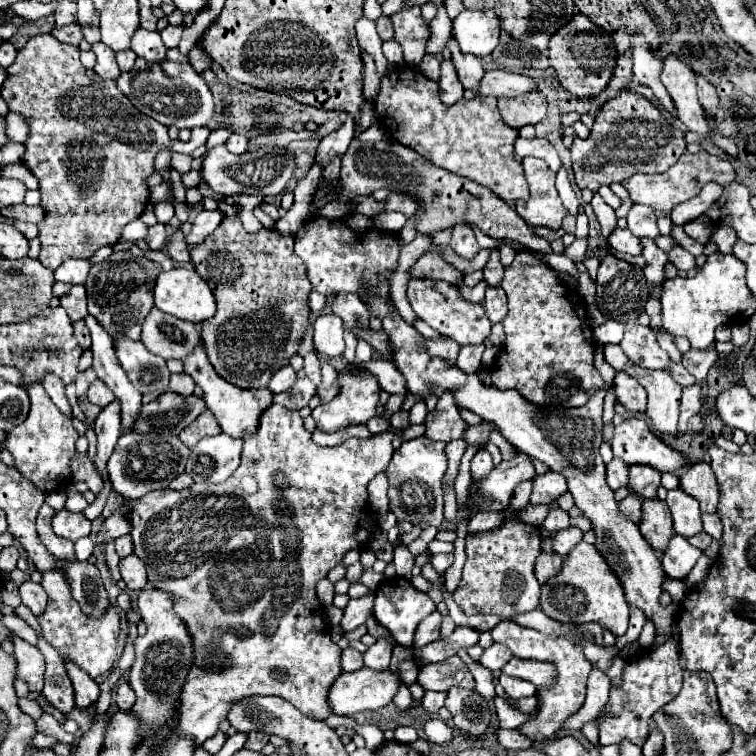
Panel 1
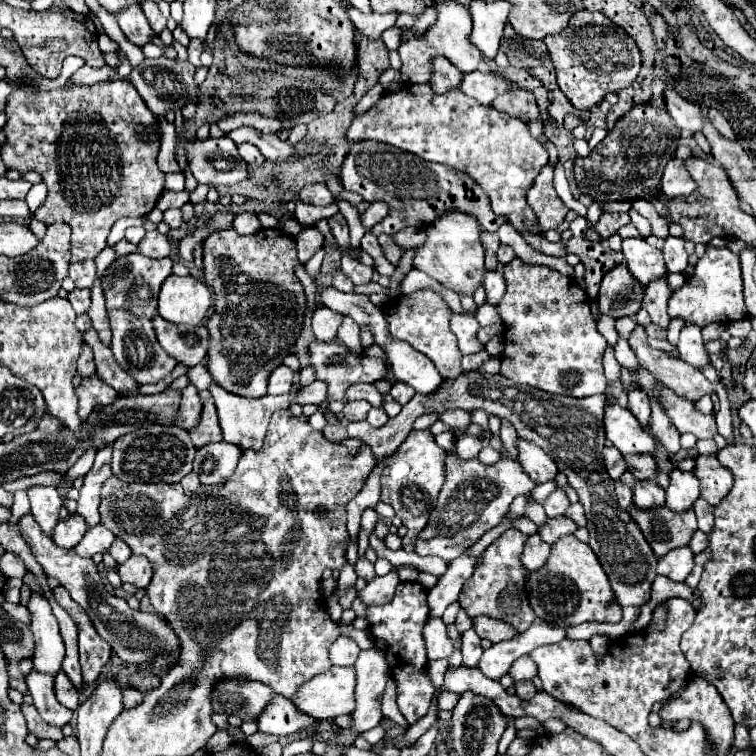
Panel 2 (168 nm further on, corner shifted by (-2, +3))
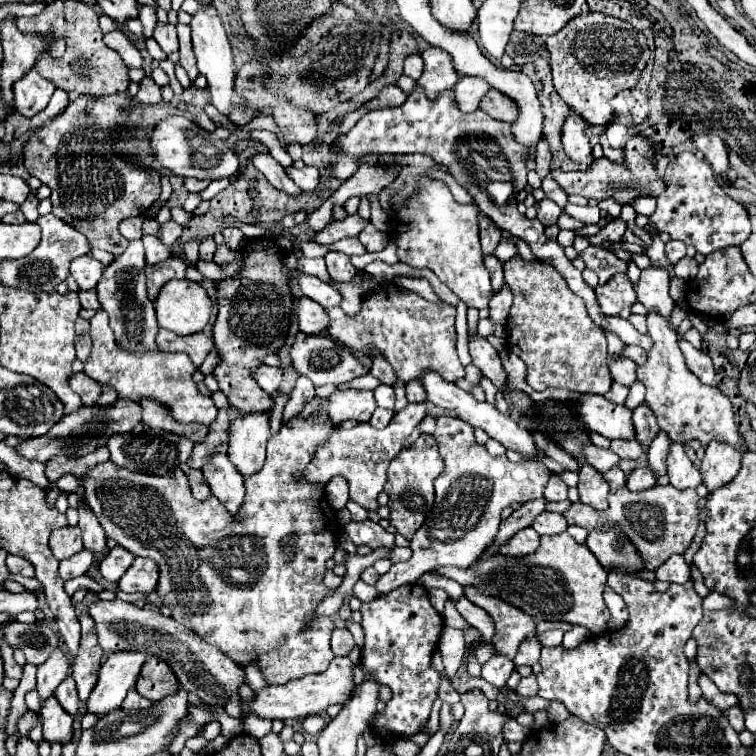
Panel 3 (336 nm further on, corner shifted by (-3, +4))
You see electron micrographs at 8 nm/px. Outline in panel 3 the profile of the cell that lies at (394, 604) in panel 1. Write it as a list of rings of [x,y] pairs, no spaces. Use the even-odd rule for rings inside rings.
[[[419,583],[403,585],[389,595],[363,603],[361,615],[365,631],[365,645],[361,651],[363,671],[371,673],[381,685],[389,685],[393,691],[393,699],[387,703],[385,711],[375,715],[373,727],[383,741],[395,739],[395,735],[419,733],[437,701],[441,683],[441,675],[431,667],[431,653],[437,649],[443,619],[431,607],[427,589]]]

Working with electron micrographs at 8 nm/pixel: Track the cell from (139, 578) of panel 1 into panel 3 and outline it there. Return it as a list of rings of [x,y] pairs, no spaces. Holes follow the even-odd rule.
[[[135,557],[131,567],[119,579],[119,589],[127,593],[151,593],[159,579],[159,567],[145,557]]]

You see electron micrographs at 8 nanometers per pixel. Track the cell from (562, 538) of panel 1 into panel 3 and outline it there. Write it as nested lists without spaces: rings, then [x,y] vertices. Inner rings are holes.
[[[543,511],[535,521],[533,521],[533,529],[539,535],[555,535],[555,533],[563,533],[567,531],[567,521],[563,519],[563,515],[559,513],[547,513]]]

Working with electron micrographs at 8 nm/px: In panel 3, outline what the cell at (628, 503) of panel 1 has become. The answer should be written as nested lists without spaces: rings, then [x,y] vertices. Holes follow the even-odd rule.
[[[613,467],[613,469],[609,469],[605,475],[605,481],[609,483],[609,489],[611,489],[611,493],[613,491],[619,491],[619,489],[623,489],[623,485],[625,485],[625,481],[627,481],[627,475],[619,469],[619,467]]]

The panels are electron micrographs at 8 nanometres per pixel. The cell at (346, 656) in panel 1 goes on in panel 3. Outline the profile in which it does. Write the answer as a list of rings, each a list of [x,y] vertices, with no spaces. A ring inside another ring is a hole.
[[[335,629],[333,631],[331,649],[337,657],[347,657],[353,647],[355,647],[355,643],[353,643],[353,635],[349,633],[349,629]]]

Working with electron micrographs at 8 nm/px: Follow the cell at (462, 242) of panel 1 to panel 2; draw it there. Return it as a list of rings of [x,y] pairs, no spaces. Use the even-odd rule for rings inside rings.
[[[450,210],[438,216],[426,228],[426,240],[414,250],[414,268],[426,272],[438,280],[444,288],[460,294],[474,296],[476,288],[482,284],[484,274],[484,248],[480,244],[480,224],[472,214]]]

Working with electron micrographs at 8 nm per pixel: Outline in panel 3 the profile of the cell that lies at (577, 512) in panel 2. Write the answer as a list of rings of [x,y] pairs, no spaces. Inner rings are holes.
[[[655,485],[653,489],[631,493],[627,487],[623,487],[621,491],[608,495],[607,513],[597,513],[585,503],[577,501],[577,503],[571,503],[571,507],[563,513],[563,517],[567,519],[569,525],[585,527],[587,531],[609,529],[619,525],[619,529],[635,543],[635,547],[643,555],[647,569],[655,571],[659,565],[663,565],[669,559],[669,555],[685,553],[685,549],[691,545],[699,527],[697,501],[699,501],[699,495],[695,493],[695,489],[677,491],[671,485],[665,485],[665,487]]]

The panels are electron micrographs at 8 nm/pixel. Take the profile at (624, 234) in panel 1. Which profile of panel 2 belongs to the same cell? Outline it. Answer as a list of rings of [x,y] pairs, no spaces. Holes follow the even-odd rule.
[[[626,238],[622,242],[622,252],[624,252],[630,274],[640,282],[642,288],[666,276],[666,264],[664,264],[662,252],[650,246],[646,240]]]

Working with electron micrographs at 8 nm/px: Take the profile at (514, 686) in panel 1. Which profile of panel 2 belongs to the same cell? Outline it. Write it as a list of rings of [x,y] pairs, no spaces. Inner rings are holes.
[[[520,656],[510,668],[510,676],[518,680],[532,680],[536,676],[536,662],[530,656]]]

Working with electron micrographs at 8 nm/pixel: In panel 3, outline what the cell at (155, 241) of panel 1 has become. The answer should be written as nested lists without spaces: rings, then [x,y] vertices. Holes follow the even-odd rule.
[[[143,235],[141,237],[143,245],[145,245],[145,259],[147,259],[147,265],[155,265],[155,263],[161,263],[165,261],[171,251],[163,245],[163,241],[155,235]]]

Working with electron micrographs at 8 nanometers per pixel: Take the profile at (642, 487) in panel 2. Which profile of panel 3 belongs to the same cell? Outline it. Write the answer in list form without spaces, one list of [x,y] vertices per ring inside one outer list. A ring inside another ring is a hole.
[[[645,465],[637,467],[637,469],[627,477],[627,489],[633,491],[633,493],[639,493],[639,491],[643,491],[643,489],[651,489],[651,487],[655,487],[655,485],[657,485],[655,473],[653,473],[649,467],[645,467]]]

